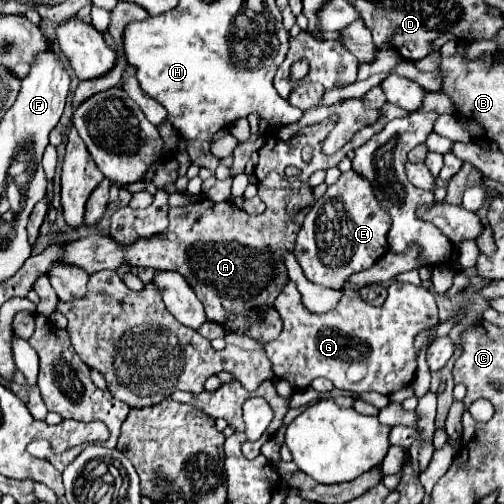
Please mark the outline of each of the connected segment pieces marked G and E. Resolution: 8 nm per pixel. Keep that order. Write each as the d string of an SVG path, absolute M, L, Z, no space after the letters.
M288 280L278 294L274 306L284 322L280 336L274 342L264 346L268 360L272 364L272 372L276 378L286 380L294 390L304 390L310 386L314 378L328 378L336 388L348 392L380 392L392 394L414 380L416 372L416 354L414 354L414 336L438 322L438 308L434 296L424 286L414 286L406 282L392 282L388 286L388 298L382 306L370 306L352 286L344 286L344 296L332 312L312 314L298 298L298 288L292 280Z
M350 170L318 198L316 206L306 214L304 226L296 234L294 256L310 282L340 290L350 274L368 270L388 252L388 230L390 216L376 202L370 182Z

